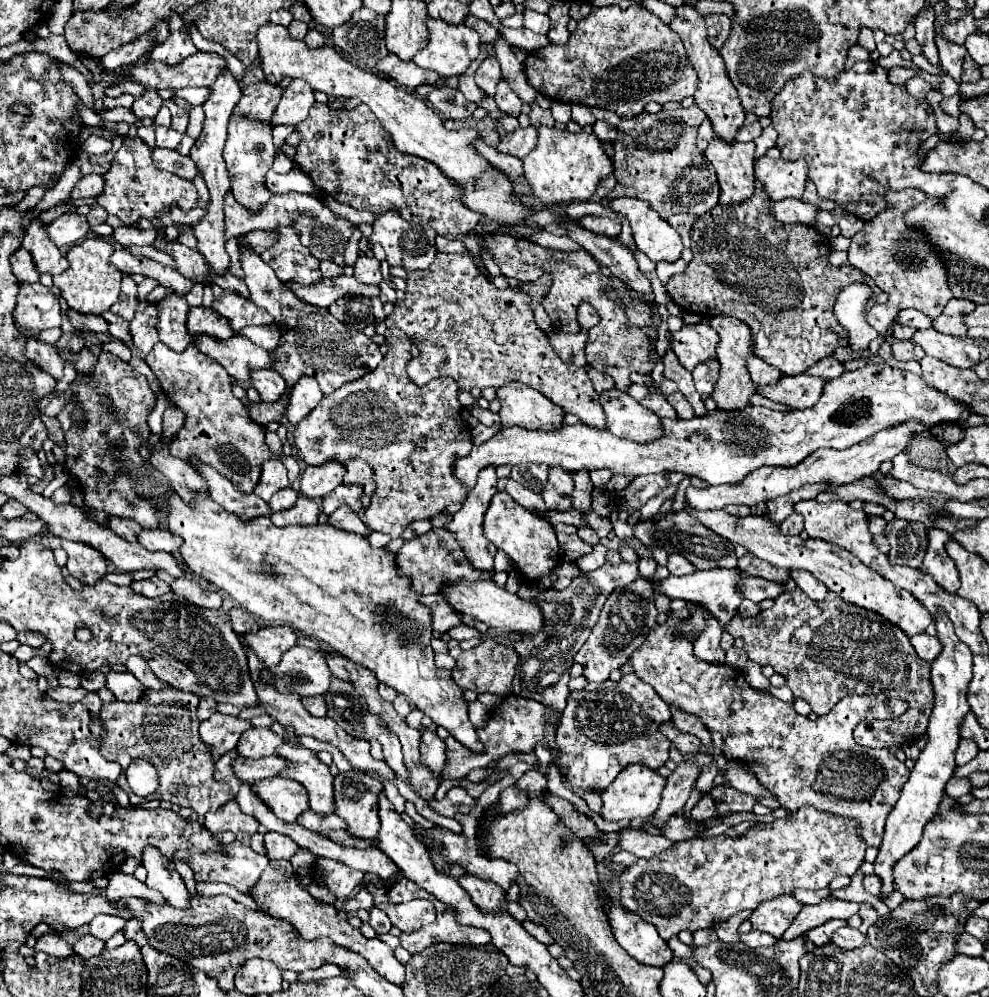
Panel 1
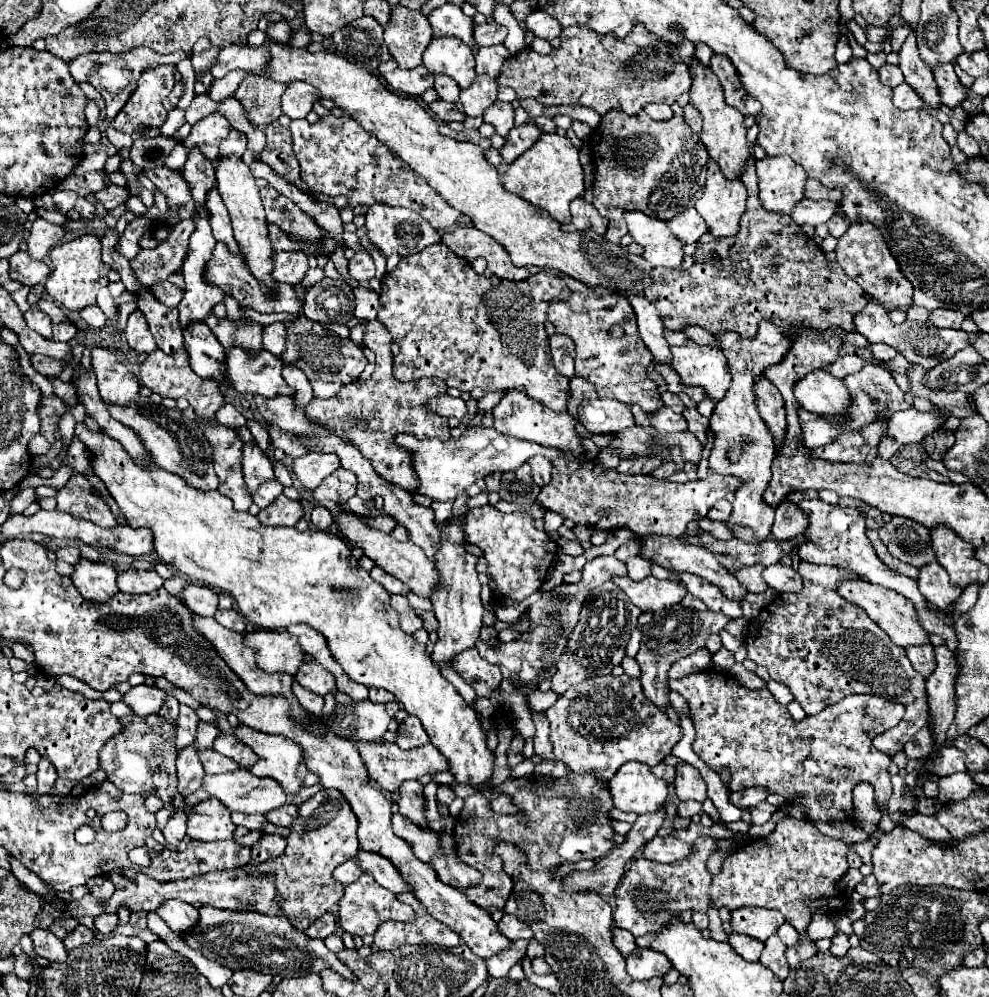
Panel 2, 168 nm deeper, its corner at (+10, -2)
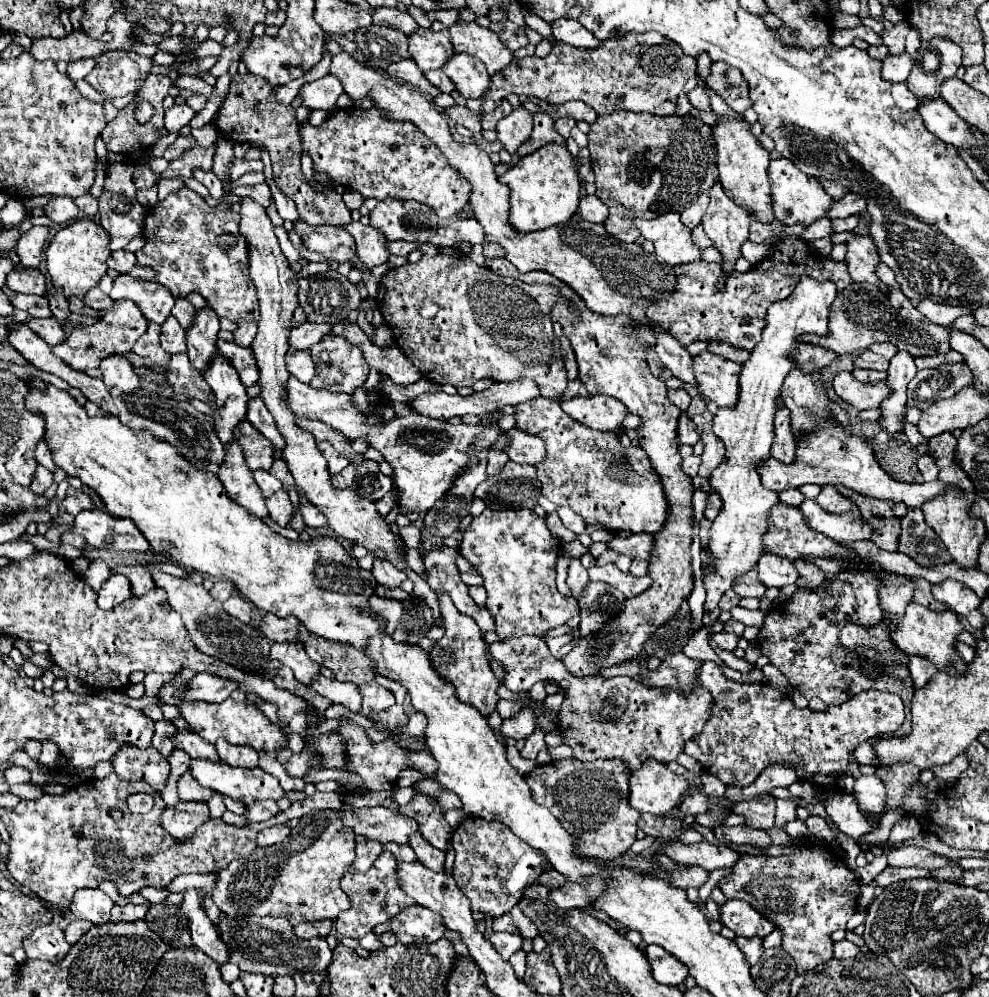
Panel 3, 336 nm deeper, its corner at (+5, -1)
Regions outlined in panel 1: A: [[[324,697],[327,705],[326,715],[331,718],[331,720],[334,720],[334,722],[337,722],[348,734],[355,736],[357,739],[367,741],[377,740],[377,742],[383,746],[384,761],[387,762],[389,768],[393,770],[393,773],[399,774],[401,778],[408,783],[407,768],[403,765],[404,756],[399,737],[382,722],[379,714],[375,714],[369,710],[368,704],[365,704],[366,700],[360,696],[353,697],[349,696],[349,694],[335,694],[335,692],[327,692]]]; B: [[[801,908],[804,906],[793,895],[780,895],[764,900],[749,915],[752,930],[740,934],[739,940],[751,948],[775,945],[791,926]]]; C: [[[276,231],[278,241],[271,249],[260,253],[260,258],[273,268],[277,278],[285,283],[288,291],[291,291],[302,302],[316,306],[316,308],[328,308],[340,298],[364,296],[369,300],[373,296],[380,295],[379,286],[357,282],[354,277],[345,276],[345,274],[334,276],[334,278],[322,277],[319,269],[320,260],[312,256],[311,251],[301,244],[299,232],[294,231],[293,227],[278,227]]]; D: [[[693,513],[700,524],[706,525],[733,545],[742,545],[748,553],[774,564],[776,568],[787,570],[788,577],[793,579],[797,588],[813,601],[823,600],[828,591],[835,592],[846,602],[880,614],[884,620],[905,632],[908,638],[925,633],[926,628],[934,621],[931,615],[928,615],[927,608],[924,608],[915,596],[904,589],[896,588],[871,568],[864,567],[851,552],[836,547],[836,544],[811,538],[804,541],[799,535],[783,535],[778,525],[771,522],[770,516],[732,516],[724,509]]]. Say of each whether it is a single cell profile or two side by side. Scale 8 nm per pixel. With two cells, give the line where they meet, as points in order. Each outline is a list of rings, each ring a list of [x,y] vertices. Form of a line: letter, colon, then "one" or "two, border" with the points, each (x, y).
A: one
B: two, border (752, 929), (770, 933), (777, 940)
C: two, border (321, 277), (310, 284), (301, 284), (296, 280), (288, 280), (285, 283)
D: two, border (788, 571), (798, 568), (810, 571), (828, 590)

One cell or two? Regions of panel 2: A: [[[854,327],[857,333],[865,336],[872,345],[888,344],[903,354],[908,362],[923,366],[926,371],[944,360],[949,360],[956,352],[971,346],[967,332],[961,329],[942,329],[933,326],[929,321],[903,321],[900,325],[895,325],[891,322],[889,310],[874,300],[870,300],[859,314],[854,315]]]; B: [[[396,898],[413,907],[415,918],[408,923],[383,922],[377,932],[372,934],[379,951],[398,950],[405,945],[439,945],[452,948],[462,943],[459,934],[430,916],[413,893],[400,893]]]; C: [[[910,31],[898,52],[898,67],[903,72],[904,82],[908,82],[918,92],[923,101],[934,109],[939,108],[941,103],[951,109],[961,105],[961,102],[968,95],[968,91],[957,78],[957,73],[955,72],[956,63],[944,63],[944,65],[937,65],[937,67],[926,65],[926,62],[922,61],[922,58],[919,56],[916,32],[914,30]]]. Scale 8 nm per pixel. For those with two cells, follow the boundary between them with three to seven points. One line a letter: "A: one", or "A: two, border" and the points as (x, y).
A: one
B: one
C: two, border (932, 67), (931, 73), (938, 96), (942, 102)

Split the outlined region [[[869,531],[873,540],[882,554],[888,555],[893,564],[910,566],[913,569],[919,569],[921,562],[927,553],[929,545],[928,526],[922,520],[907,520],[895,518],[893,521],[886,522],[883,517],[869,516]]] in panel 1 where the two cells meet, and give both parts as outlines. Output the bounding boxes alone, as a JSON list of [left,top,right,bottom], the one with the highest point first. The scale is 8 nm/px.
[[868,516,890,555],[885,518,929,569]]

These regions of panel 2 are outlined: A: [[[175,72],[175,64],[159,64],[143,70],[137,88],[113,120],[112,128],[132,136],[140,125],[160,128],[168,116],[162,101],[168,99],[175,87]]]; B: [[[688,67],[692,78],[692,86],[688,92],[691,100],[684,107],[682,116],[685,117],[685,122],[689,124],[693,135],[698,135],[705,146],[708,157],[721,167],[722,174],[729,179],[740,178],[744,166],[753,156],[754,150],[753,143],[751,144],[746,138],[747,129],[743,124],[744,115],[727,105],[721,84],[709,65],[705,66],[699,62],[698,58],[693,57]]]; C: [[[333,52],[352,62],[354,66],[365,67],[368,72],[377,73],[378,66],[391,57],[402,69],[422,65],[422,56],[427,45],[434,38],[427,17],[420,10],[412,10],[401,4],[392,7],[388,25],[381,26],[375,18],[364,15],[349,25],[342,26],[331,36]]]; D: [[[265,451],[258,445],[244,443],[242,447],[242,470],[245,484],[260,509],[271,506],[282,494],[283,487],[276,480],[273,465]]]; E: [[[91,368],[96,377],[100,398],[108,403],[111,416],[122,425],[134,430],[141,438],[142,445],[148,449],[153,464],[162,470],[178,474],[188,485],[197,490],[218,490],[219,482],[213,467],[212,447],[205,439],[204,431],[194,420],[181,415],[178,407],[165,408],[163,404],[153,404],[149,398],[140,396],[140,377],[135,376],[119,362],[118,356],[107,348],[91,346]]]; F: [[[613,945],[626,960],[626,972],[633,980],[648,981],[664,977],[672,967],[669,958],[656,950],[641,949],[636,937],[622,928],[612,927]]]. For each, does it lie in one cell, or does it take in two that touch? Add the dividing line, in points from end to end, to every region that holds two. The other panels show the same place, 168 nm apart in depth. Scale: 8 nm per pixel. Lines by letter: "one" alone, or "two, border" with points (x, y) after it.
A: one
B: two, border (688, 104), (690, 103), (701, 117), (701, 131), (697, 134)
C: two, border (384, 26), (382, 38), (391, 56)
D: two, border (275, 479), (263, 481), (257, 487), (256, 492), (251, 494)
E: two, border (139, 396), (127, 406), (108, 405)
F: one

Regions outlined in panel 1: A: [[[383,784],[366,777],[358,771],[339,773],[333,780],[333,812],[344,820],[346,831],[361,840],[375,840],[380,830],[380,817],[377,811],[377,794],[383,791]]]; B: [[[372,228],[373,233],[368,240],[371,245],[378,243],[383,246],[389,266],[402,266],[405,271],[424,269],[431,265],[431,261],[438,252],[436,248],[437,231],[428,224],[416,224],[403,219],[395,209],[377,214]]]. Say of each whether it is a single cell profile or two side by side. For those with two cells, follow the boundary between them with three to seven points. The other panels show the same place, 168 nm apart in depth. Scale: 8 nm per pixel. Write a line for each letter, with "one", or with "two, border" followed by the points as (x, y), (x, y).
A: one
B: one

